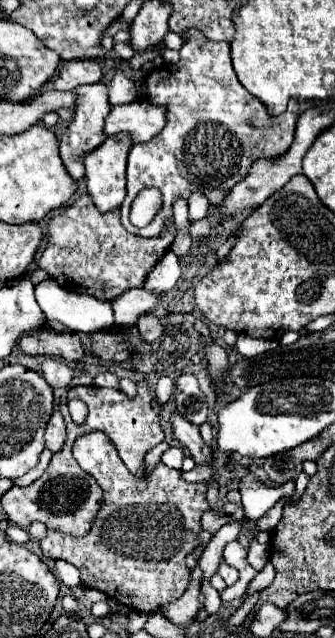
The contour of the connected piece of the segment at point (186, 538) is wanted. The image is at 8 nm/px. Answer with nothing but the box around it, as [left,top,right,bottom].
[40,431,210,613]

